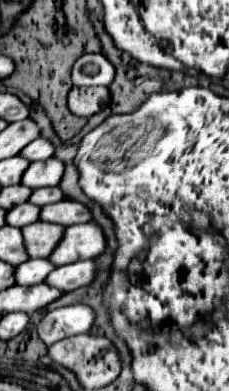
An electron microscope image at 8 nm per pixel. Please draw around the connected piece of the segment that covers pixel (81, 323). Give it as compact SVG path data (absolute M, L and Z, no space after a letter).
M83 304L65 306L65 308L57 308L53 312L47 312L43 316L41 324L37 326L37 334L43 344L51 346L57 340L89 332L93 320L95 320L95 314L91 312L91 308L87 308Z

